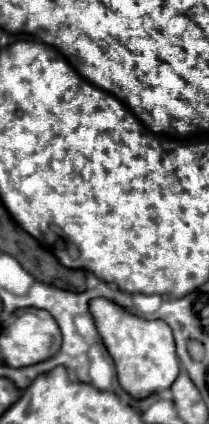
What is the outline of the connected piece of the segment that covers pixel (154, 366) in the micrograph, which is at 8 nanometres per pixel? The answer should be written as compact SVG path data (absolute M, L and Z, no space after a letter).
M107 298L89 300L89 312L109 356L115 362L119 384L133 398L145 398L157 390L169 388L175 382L179 374L179 358L175 354L171 328L163 320L143 320Z

